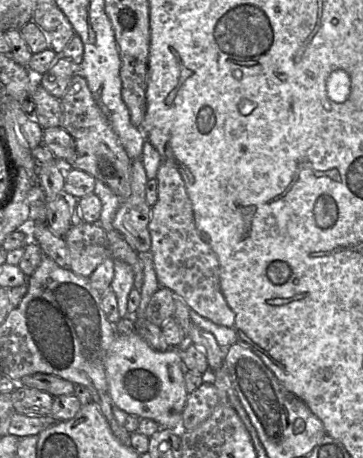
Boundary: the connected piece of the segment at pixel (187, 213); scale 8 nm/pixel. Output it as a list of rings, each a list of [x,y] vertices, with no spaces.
[[[168,161],[159,165],[156,180],[158,199],[151,207],[148,230],[151,237],[150,257],[160,287],[170,289],[196,313],[225,327],[235,326],[235,313],[220,287],[219,263],[211,247],[198,234],[192,203],[178,169]]]

